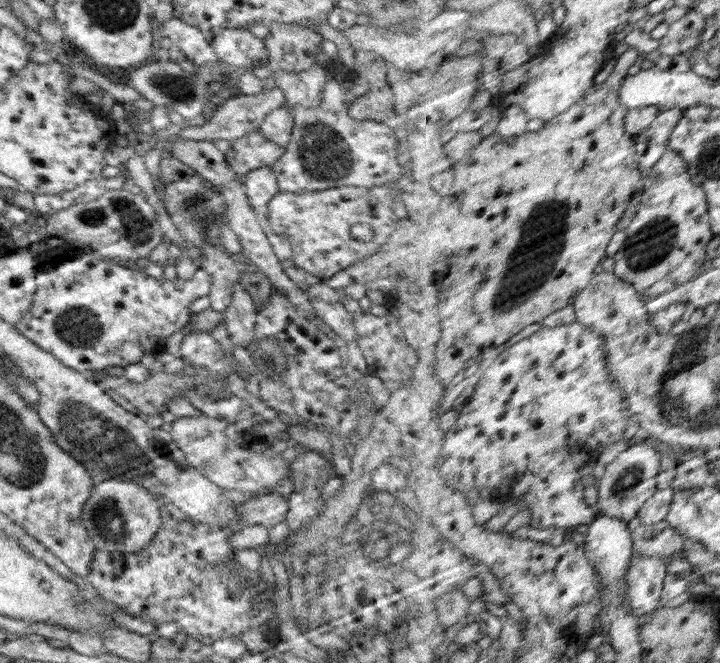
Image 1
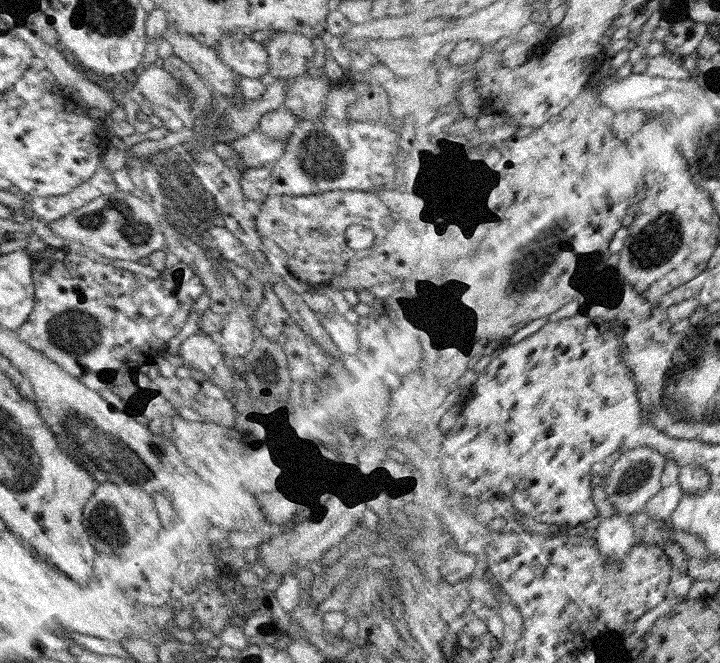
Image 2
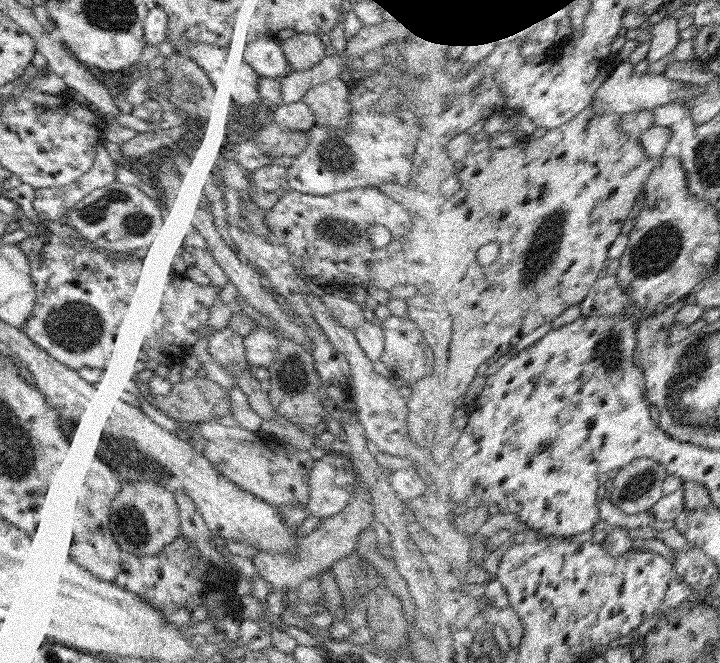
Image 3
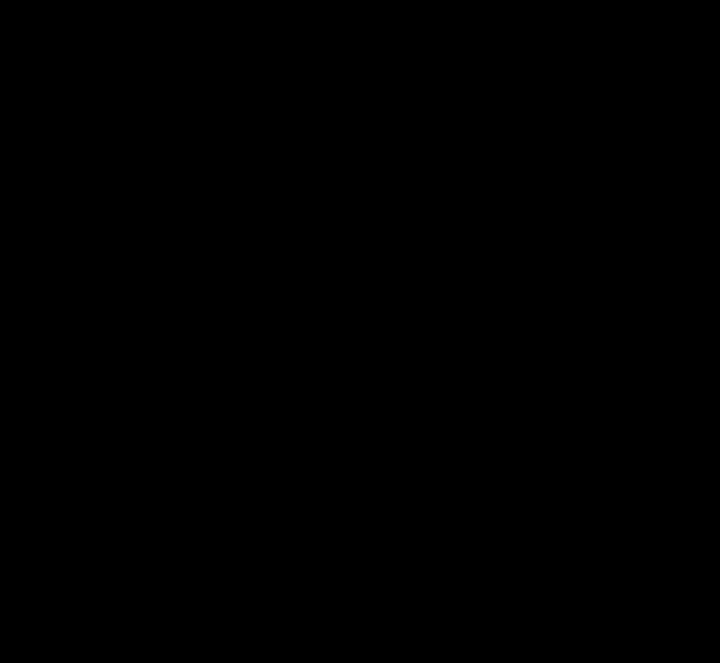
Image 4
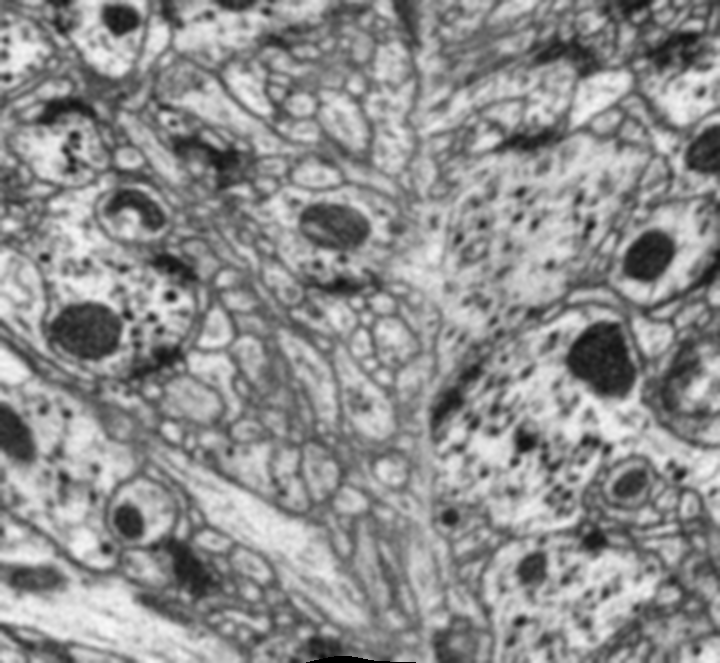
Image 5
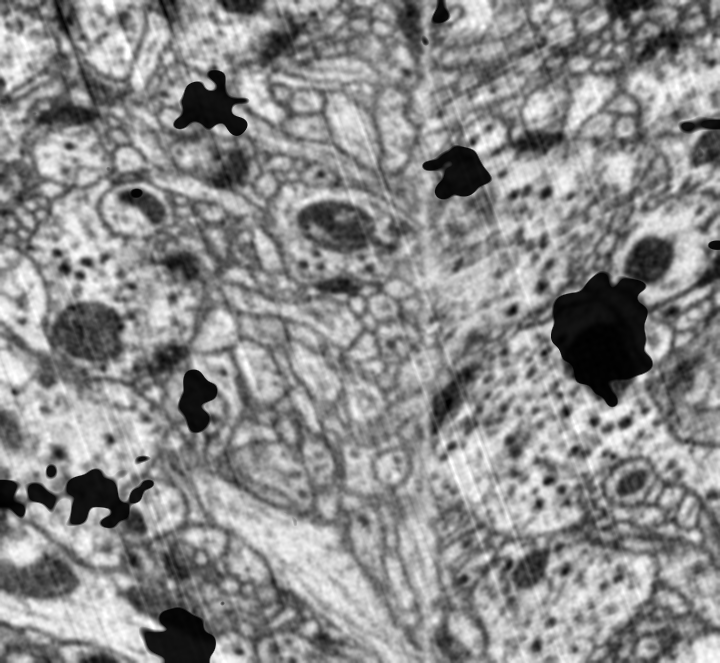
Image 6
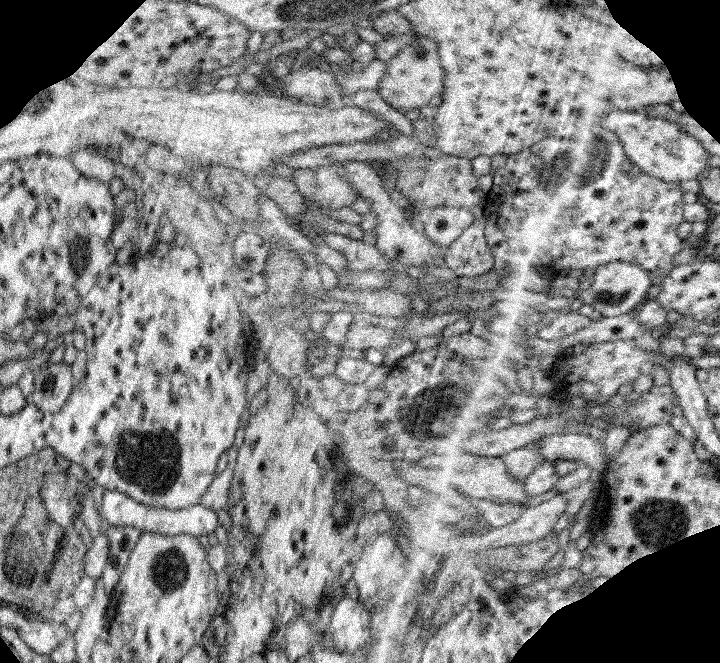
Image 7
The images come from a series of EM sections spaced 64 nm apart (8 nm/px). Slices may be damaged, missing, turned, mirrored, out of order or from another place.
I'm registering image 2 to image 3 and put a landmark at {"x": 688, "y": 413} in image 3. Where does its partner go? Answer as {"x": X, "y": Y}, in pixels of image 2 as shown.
{"x": 684, "y": 405}

